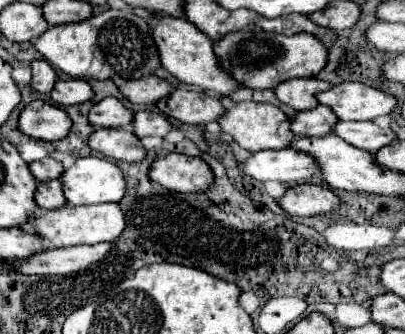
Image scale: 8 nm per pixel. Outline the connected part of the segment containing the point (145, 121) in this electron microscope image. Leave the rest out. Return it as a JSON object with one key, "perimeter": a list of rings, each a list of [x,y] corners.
{"perimeter":[[[137,111],[133,115],[131,129],[133,129],[133,135],[137,135],[137,137],[147,137],[147,135],[165,137],[171,131],[171,125],[169,125],[169,121],[161,113]]]}

